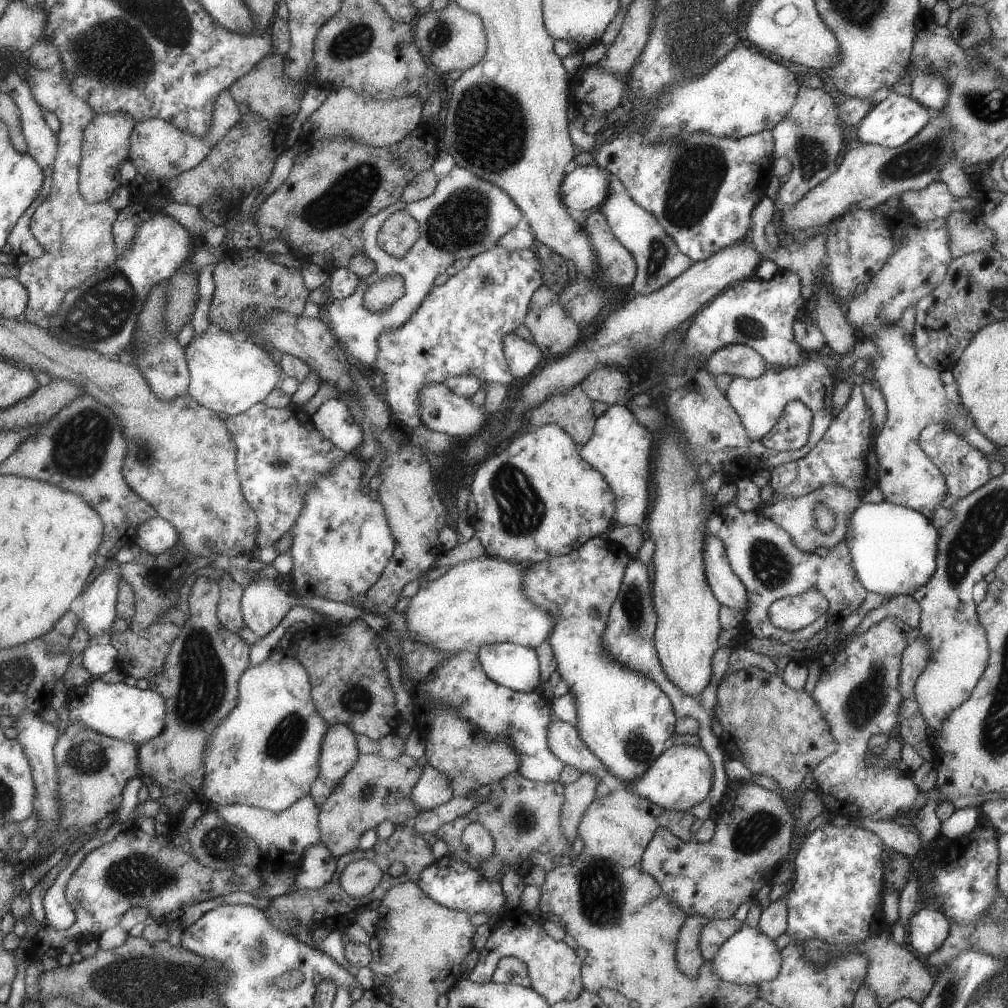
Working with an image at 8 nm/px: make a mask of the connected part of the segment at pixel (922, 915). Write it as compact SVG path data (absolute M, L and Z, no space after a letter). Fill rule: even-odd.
M931 906L914 912L908 923L909 946L921 956L939 949L949 934L948 919L941 910Z

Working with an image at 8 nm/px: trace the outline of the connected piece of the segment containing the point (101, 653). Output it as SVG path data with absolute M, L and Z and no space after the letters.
M107 640L94 641L84 650L83 656L84 665L93 678L111 672L119 663L119 651Z

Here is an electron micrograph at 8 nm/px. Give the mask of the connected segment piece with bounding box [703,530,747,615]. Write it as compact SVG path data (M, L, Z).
M705 530L704 575L717 602L739 614L746 614L747 591L744 583L737 578L728 561L724 544Z

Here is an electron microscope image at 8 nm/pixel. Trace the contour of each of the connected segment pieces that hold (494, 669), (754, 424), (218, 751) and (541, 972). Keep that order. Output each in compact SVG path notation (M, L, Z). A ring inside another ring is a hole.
M515 643L484 645L476 652L487 678L518 693L532 693L539 686L539 665L533 647Z
M814 357L807 358L801 365L795 365L790 369L767 368L761 376L754 379L733 377L725 394L732 409L741 418L745 426L750 445L748 454L750 458L746 462L758 463L762 468L770 470L777 465L796 461L809 453L817 444L817 441L824 436L828 426L832 422L831 394L838 380L833 377L825 365L818 362ZM801 401L811 413L811 422L806 443L794 451L774 451L766 449L760 444L760 438L771 430L781 417L785 406L789 402Z
M274 650L261 663L251 666L245 670L239 678L239 698L236 706L230 711L227 717L216 727L212 737L208 742L208 752L204 757L204 786L202 787L201 801L212 803L217 807L224 807L227 805L247 805L250 807L257 807L271 811L272 813L281 812L288 806L291 806L296 800L301 797L307 797L311 793L311 786L318 777L318 757L321 754L321 744L324 734L329 729L325 722L325 718L321 716L316 710L315 702L311 693L312 683L307 677L307 672L299 661L287 651Z
M519 906L507 909L494 920L490 933L483 948L478 952L475 966L468 974L468 979L474 983L486 983L492 980L492 973L496 970L497 961L502 956L517 957L528 967L531 978L530 987L545 999L548 1006L556 1002L572 1001L583 991L582 978L579 978L579 958L564 941L556 941L545 934L542 926L532 919L532 916L522 911Z

